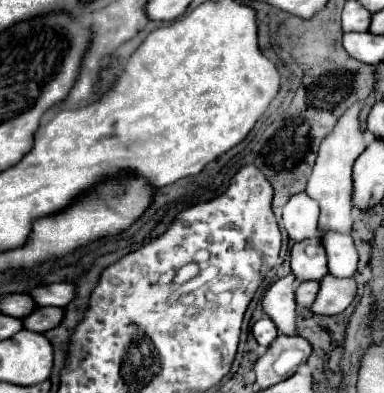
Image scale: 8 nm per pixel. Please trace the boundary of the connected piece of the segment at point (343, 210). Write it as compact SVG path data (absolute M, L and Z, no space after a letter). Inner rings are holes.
M354 103L344 115L336 121L334 129L324 137L318 149L318 157L308 177L306 193L314 197L320 205L320 229L338 229L340 233L348 233L352 229L352 207L350 207L350 193L352 193L352 165L360 157L360 153L368 147L368 139L360 129L360 115L362 103Z

